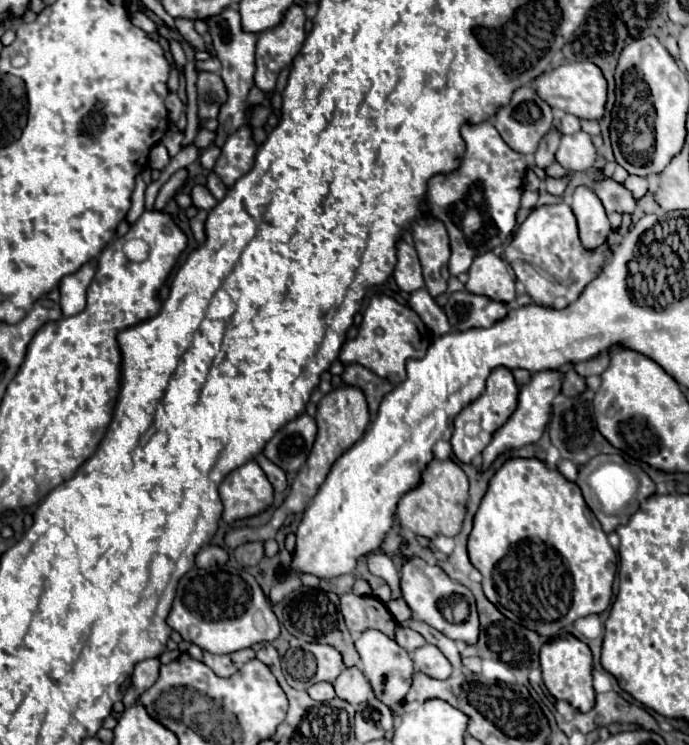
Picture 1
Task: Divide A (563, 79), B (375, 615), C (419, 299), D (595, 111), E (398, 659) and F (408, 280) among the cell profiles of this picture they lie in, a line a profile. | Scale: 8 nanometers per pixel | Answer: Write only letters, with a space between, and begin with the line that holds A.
A D
B
C
E
F

